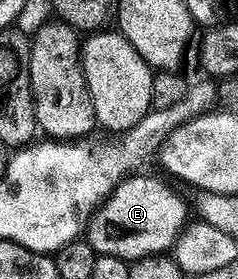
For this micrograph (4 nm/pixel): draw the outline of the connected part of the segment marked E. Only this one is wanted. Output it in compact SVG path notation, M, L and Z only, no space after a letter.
M134 173L124 179L88 224L87 242L98 255L126 261L150 259L153 255L166 254L185 230L185 203L180 193L172 191L163 180L145 174Z

